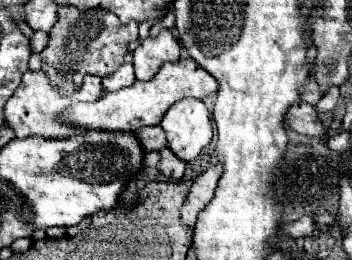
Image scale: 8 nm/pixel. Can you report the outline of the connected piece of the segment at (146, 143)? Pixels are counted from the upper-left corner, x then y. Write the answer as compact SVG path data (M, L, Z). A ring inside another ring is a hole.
M156 125L156 127L140 127L136 133L136 139L140 139L142 149L148 151L160 151L160 147L166 147L166 139L164 139L164 131Z

